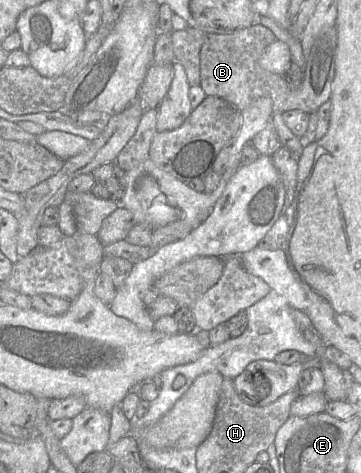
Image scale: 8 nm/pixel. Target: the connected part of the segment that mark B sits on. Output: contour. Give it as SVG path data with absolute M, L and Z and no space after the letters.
M260 23L231 33L207 33L200 50L201 87L206 95L223 98L240 112L258 98L266 96L272 100L273 114L291 109L317 112L323 103L331 99L338 44L337 27L323 28L315 37L305 62L302 82L296 89L288 86L283 75L271 73L259 64L264 49L275 40L272 31Z

